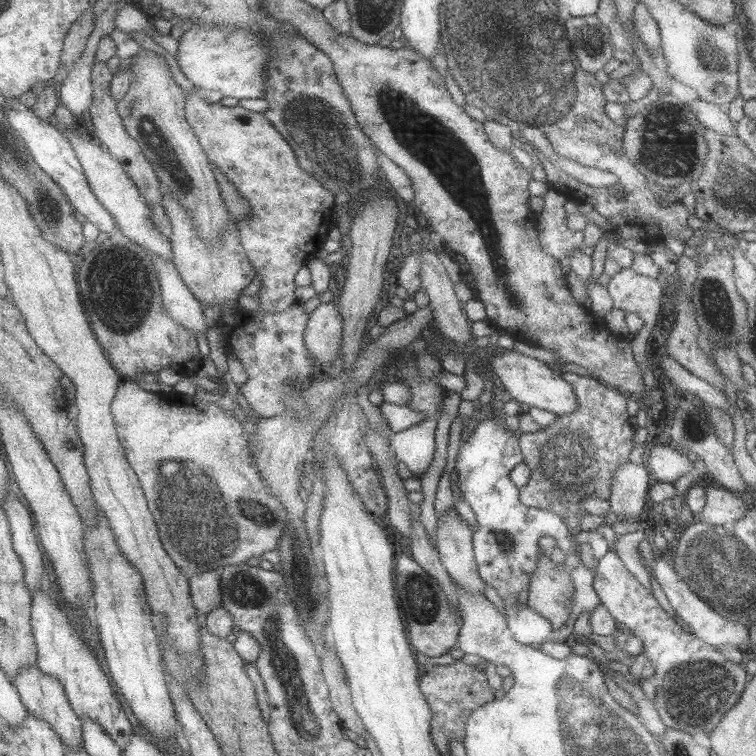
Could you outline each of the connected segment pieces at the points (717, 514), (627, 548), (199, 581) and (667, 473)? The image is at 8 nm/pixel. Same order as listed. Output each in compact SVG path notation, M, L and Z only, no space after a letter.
M709 480L702 481L704 487L704 505L697 518L713 526L726 523L735 524L739 517L752 505L742 497L735 495Z
M639 522L638 529L635 532L616 535L614 544L609 549L619 557L623 567L637 579L648 591L651 590L648 572L640 564L640 554L638 552L638 543L644 538L642 524Z
M220 570L189 576L194 605L202 616L222 606Z
M651 444L648 446L646 459L643 462L653 480L659 482L677 482L681 476L691 472L693 461L686 454L672 445Z

